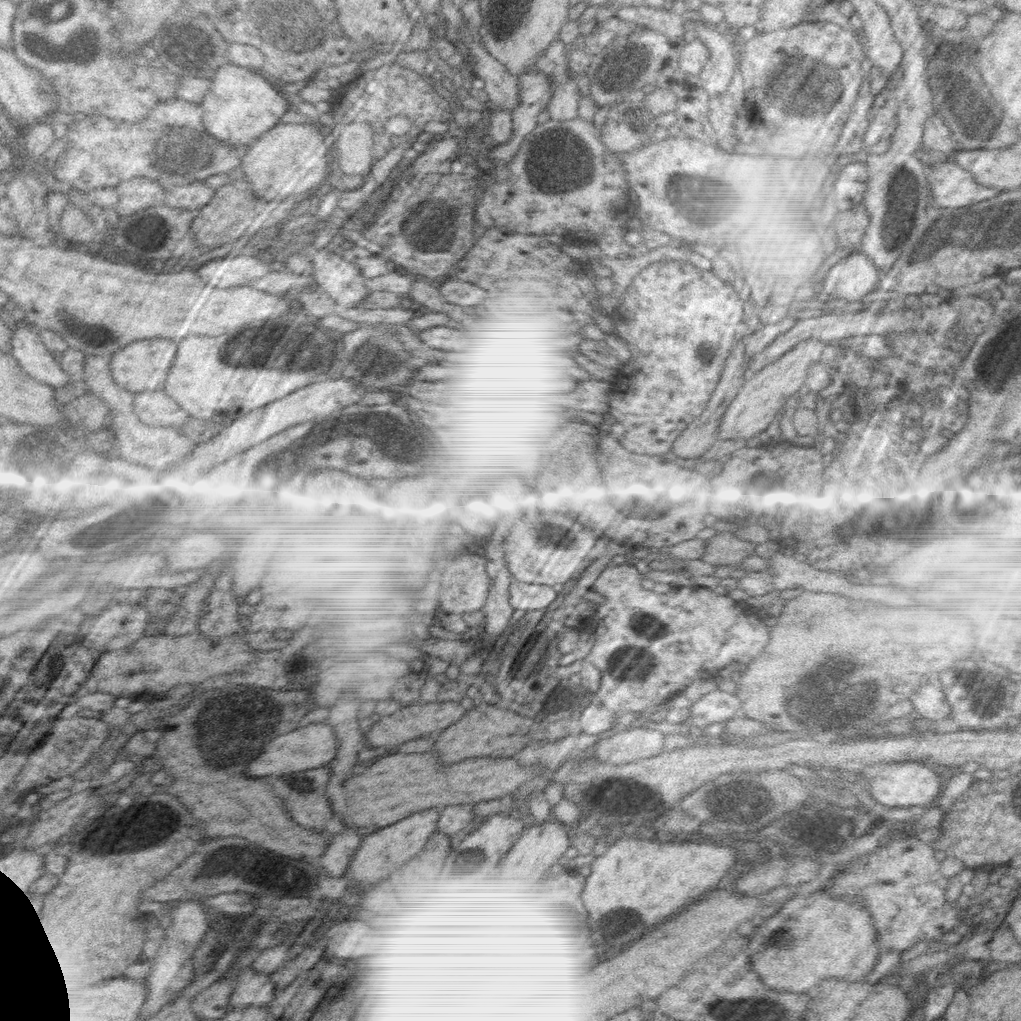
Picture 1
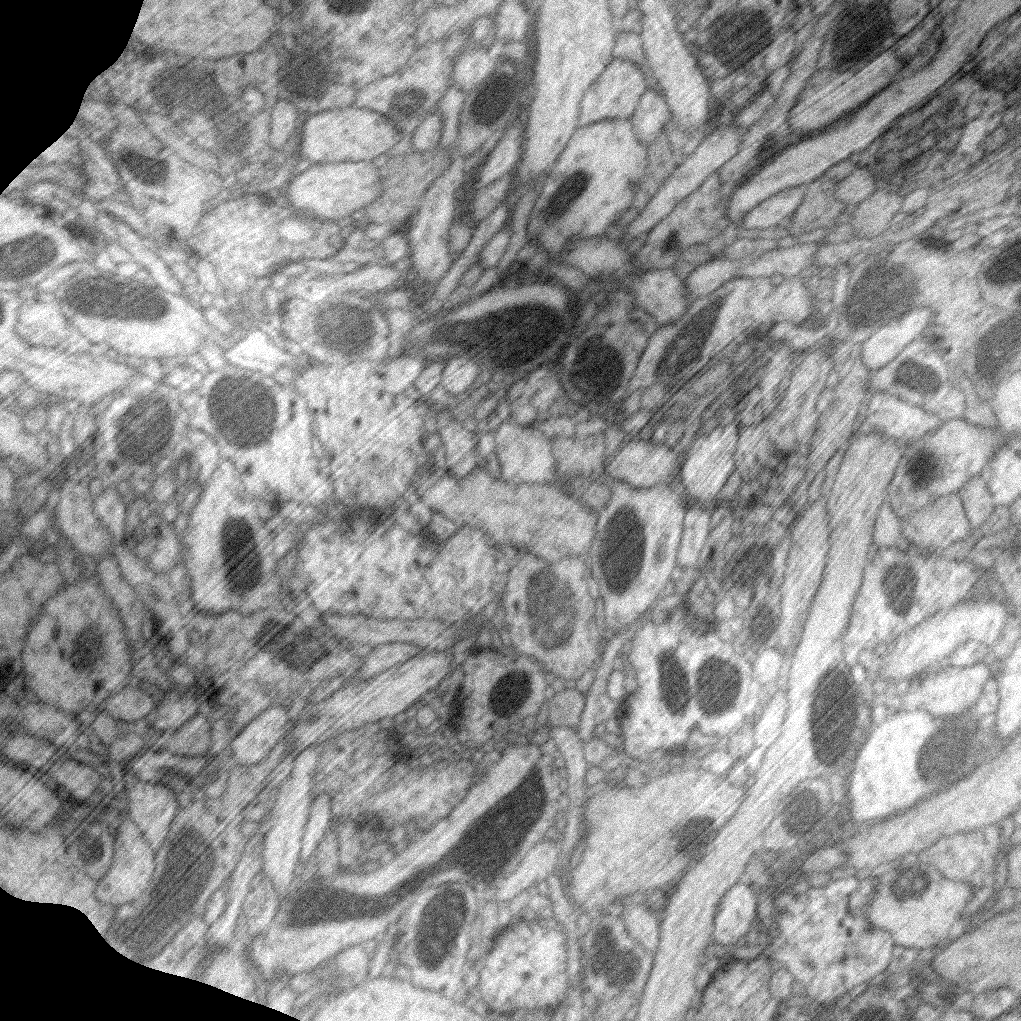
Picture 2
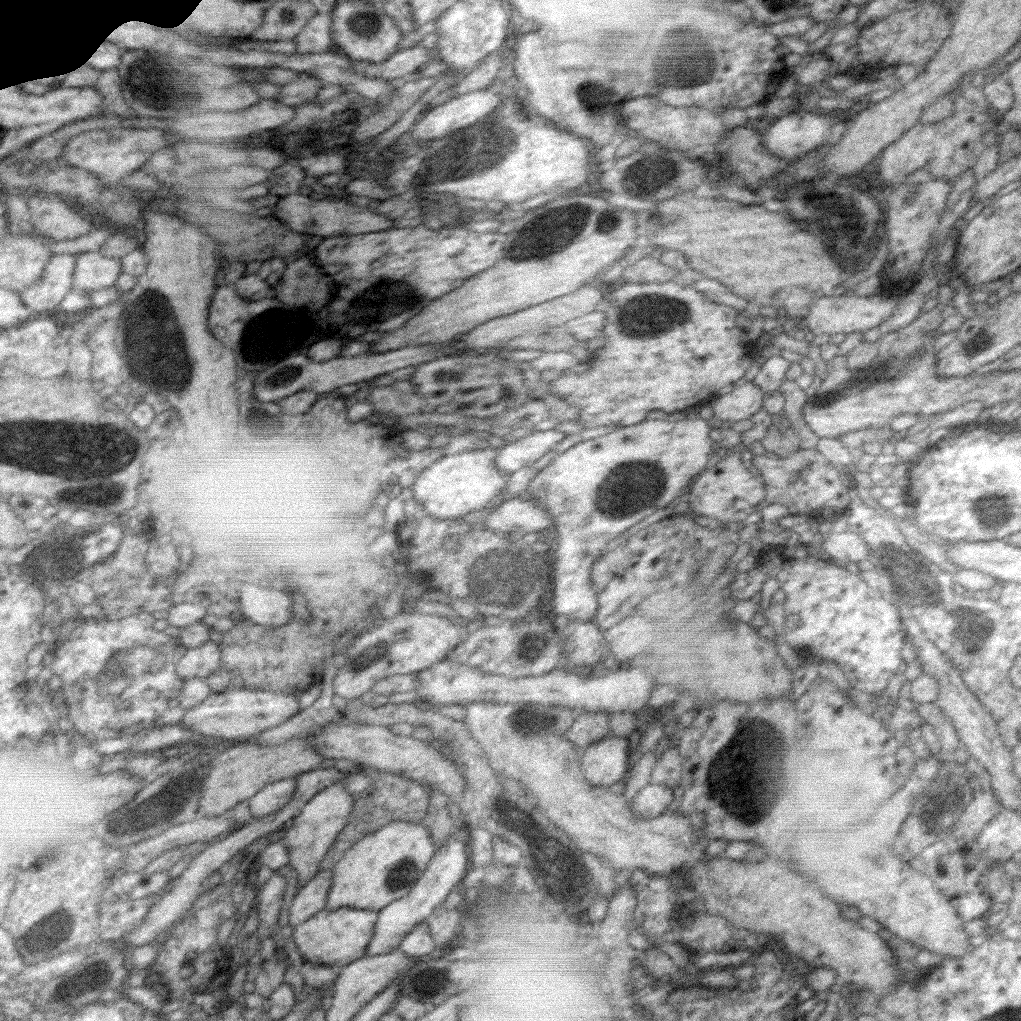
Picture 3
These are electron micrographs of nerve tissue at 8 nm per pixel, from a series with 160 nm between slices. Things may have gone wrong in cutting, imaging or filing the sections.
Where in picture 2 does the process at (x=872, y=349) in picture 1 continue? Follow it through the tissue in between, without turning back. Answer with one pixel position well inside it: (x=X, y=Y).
(x=319, y=822)

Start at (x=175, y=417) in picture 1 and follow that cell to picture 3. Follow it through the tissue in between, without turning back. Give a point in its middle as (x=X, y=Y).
(x=309, y=898)

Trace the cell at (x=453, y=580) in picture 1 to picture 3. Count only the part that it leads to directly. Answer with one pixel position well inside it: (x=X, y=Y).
(x=457, y=483)

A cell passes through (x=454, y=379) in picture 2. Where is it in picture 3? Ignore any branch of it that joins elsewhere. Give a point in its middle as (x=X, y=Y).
(x=604, y=762)

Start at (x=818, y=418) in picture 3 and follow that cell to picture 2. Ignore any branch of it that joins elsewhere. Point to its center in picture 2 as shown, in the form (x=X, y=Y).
(x=513, y=801)

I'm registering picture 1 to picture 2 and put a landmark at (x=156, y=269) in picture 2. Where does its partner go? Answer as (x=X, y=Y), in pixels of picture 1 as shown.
(x=463, y=38)

